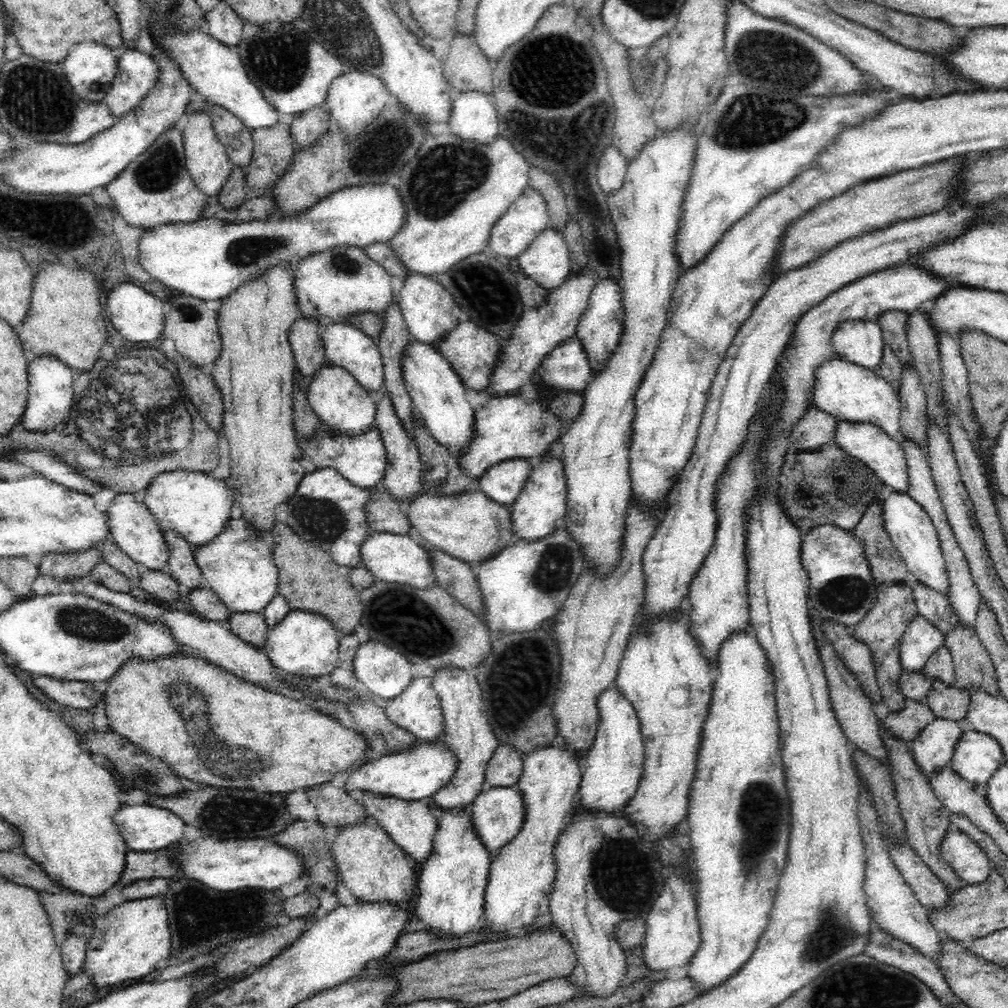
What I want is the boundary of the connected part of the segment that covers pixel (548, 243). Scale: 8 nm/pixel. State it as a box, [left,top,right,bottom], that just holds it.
[517,228,571,290]

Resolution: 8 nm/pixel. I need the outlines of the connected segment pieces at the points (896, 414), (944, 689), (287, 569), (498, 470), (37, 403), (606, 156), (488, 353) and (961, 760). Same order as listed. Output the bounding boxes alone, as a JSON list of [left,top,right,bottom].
[[812,353,903,442],[925,680,971,719],[268,522,363,635],[478,458,532,506],[20,356,74,433],[595,144,628,194],[436,317,501,392],[950,730,1006,787]]

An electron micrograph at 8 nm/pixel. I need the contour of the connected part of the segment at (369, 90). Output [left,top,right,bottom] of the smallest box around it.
[324,67,389,137]

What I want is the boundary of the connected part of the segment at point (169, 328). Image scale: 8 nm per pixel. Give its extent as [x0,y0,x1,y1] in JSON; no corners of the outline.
[163,295,222,371]

